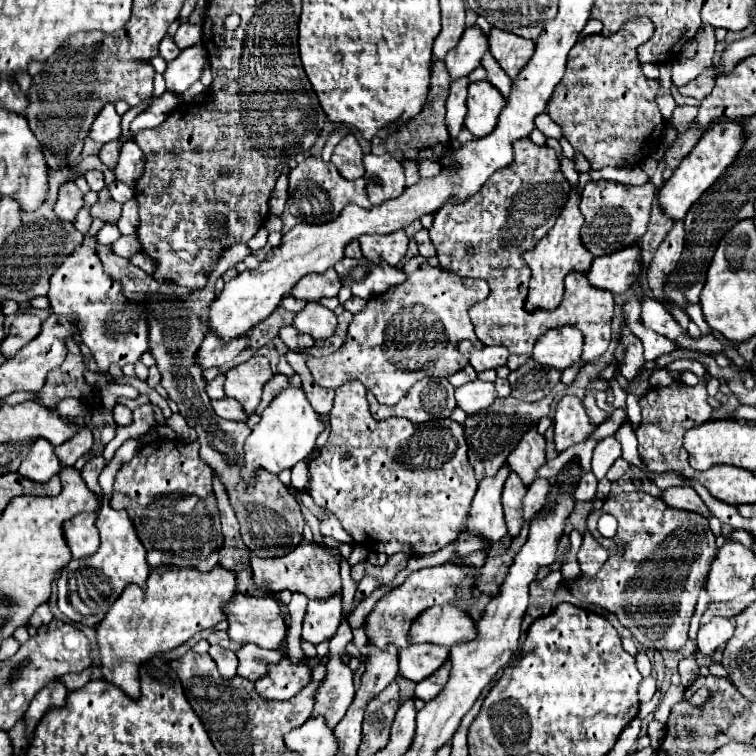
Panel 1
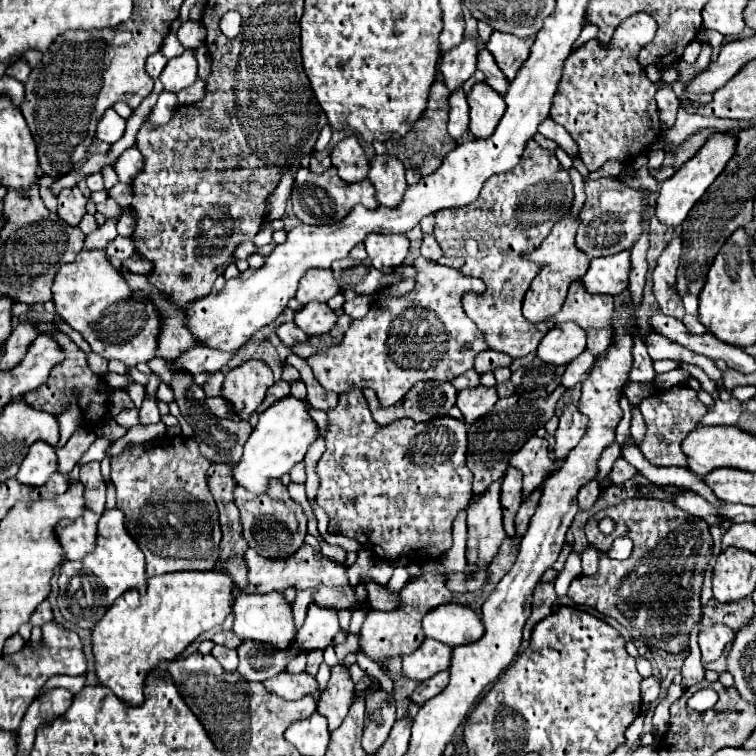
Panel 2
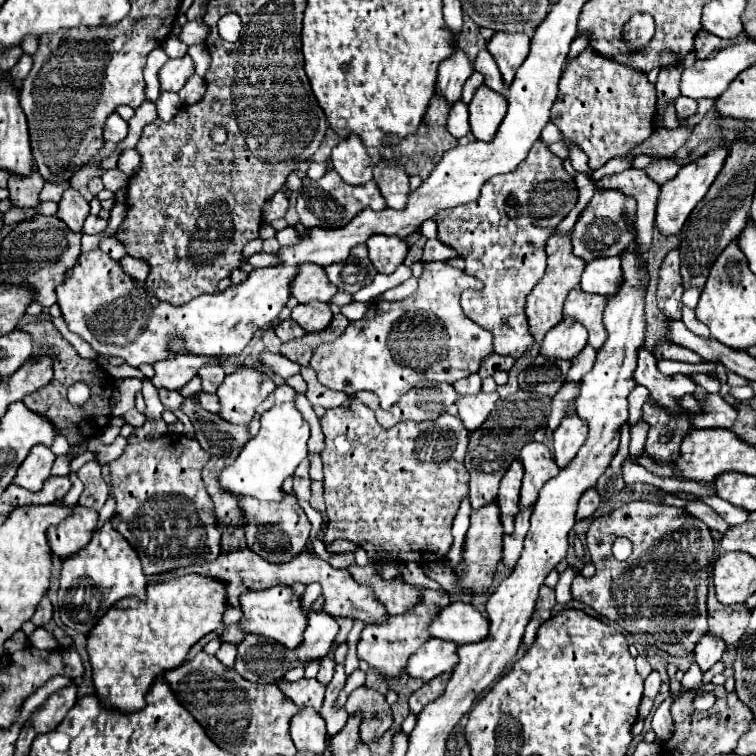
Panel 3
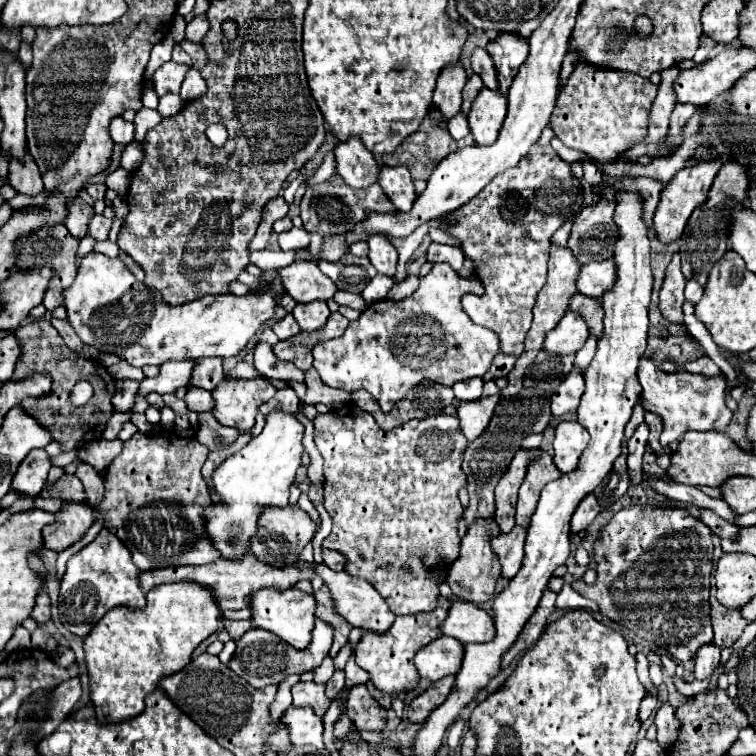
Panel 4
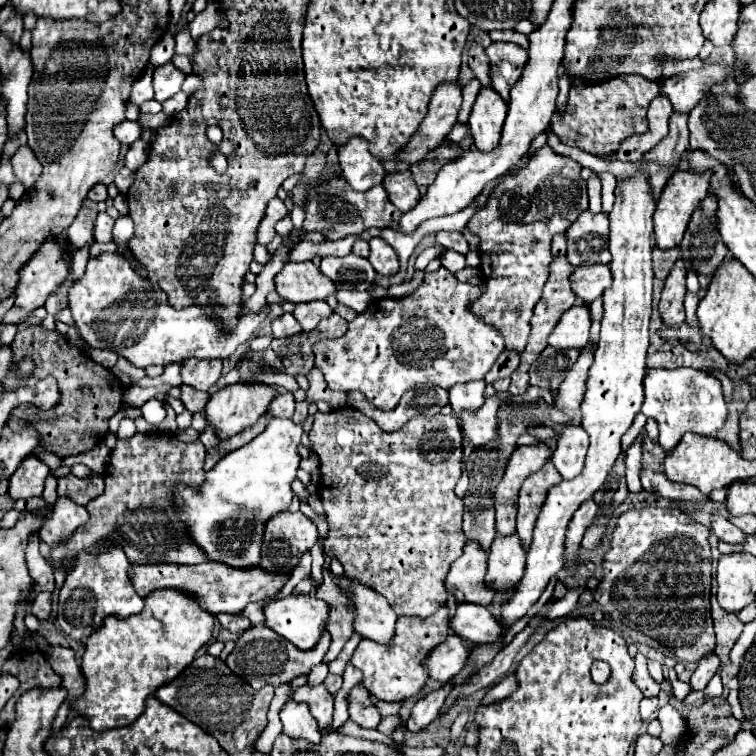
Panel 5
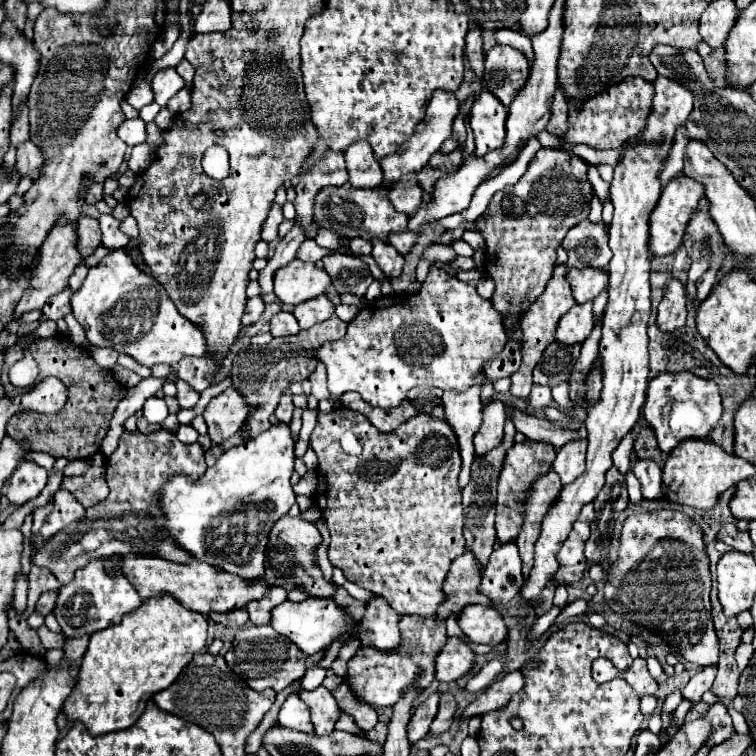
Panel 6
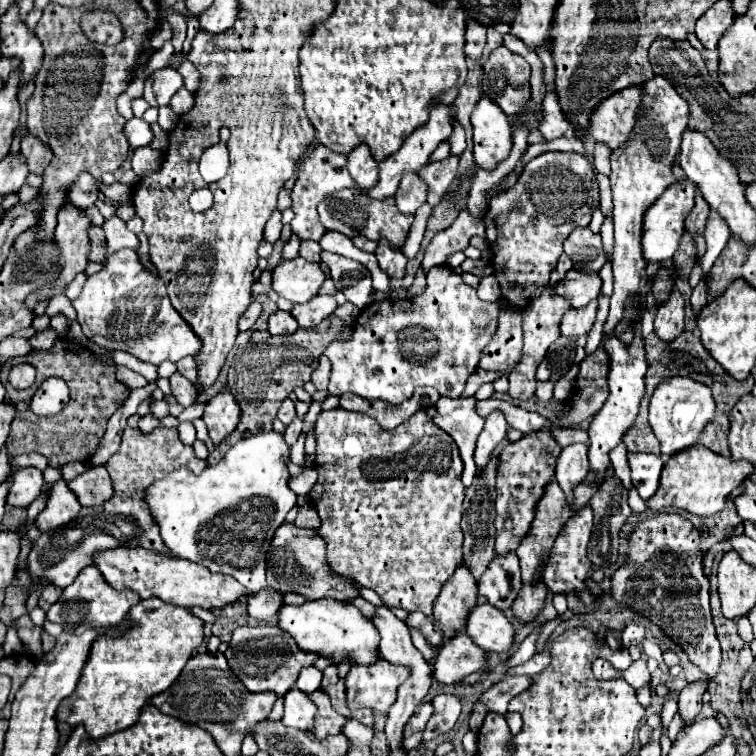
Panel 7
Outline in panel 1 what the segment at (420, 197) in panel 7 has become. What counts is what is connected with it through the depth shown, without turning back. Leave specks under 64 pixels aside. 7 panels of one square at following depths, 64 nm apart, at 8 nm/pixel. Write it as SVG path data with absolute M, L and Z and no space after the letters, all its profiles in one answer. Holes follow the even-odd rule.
M364 156L364 180L366 194L372 204L382 204L384 200L398 198L404 192L404 168L392 156Z

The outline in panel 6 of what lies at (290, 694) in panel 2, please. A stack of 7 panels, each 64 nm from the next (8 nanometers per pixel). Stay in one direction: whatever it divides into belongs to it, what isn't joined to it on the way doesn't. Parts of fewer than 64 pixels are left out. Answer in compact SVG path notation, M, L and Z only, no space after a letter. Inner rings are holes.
M318 686L316 690L300 690L300 700L304 700L312 714L314 732L318 736L330 734L334 730L334 722L338 720L338 704L330 690Z

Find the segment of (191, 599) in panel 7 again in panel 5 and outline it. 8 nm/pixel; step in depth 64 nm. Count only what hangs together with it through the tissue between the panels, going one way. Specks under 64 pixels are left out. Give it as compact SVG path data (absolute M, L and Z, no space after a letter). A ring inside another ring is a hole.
M204 562L196 566L182 566L182 564L136 564L132 566L130 578L136 592L146 598L152 590L158 588L178 588L184 590L200 600L200 606L212 614L226 612L238 614L246 608L248 602L262 602L264 598L274 598L282 590L282 586L290 580L292 574L268 574L260 566L252 570L232 570L222 562Z

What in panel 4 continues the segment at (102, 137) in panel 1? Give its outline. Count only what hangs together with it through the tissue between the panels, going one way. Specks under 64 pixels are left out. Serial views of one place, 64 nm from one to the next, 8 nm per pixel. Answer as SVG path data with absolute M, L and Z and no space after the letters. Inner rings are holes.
M114 118L110 122L110 138L114 144L130 144L134 140L134 124L126 122L124 118Z

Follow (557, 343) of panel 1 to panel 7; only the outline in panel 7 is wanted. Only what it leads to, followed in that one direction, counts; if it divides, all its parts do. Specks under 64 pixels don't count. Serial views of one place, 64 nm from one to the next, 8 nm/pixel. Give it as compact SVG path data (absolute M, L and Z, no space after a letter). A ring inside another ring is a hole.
M592 300L584 308L568 310L560 322L560 334L566 338L578 338L588 334L596 318L596 306L598 306L598 300Z

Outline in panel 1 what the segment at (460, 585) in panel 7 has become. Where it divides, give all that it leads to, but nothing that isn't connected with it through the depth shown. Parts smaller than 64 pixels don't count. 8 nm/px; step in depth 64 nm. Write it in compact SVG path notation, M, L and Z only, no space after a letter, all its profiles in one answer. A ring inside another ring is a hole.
M504 464L496 472L496 476L484 478L484 482L478 484L478 492L472 500L472 508L466 522L466 528L472 534L482 534L492 544L498 542L508 532L504 526L504 514L502 514L502 504L500 504L502 486L508 474L510 474L508 464Z

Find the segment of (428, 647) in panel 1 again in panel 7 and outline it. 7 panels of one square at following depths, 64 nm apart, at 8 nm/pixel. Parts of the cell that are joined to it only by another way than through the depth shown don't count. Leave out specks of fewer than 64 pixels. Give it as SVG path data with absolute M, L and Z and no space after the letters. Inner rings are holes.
M460 632L456 638L450 638L440 648L440 654L434 664L434 676L442 684L456 684L468 674L484 668L486 652L480 650L466 632Z

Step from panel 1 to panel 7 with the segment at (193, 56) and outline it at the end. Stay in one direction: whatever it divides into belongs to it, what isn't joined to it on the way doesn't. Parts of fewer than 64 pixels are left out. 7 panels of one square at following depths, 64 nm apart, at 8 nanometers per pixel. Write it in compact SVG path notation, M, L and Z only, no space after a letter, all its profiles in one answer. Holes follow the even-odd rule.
M162 68L154 72L154 96L160 106L168 106L170 98L182 88L182 76L176 72L176 68Z

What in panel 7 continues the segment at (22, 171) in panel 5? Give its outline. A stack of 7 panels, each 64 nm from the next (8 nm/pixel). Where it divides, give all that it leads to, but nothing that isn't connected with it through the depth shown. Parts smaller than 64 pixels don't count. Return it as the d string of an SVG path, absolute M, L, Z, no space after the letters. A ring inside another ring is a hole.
M26 136L22 140L22 146L20 146L20 154L26 158L26 166L28 166L28 172L30 174L42 174L44 170L44 164L50 162L52 158L52 150L48 146L44 146L44 142L40 142L38 138L34 136Z

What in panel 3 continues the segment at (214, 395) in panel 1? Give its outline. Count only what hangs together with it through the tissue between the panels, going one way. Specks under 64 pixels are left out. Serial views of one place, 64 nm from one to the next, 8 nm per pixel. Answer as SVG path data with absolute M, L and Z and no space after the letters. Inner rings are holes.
M208 364L208 366L202 366L198 376L202 378L202 390L208 392L208 394L216 394L216 390L222 384L226 374L224 374L224 370L218 364L212 364L212 366Z

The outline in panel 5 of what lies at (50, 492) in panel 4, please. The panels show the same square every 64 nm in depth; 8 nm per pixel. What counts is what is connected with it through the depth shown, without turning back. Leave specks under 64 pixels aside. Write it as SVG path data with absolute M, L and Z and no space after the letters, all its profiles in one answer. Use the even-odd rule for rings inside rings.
M92 472L88 480L80 480L74 474L62 476L58 480L58 496L66 496L82 506L86 506L96 496L100 496L102 490L104 490L104 480L96 472Z

